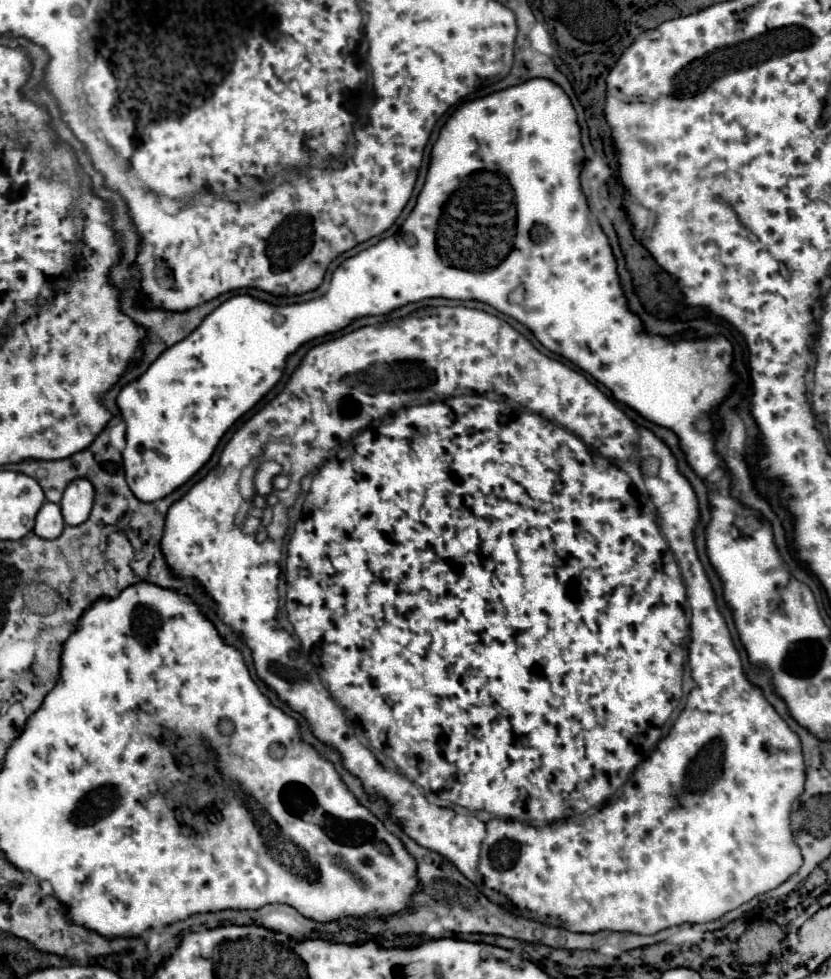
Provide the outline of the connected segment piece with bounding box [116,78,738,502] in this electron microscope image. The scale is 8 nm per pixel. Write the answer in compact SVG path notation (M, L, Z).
M532 78L526 80L522 84L510 86L506 90L494 92L490 96L472 100L464 106L460 106L444 124L440 138L436 140L432 154L430 154L430 166L428 166L428 174L426 174L426 182L424 188L418 196L418 202L412 210L412 214L406 218L406 222L400 226L398 236L390 236L380 240L378 244L362 250L360 254L344 260L332 274L330 280L330 288L324 296L320 296L318 300L310 300L310 302L300 302L300 304L290 304L290 306L270 306L266 302L260 302L252 296L234 296L230 300L226 300L224 304L220 304L212 314L208 314L204 318L204 322L184 340L176 342L174 346L166 348L150 366L148 370L138 378L128 382L120 394L118 394L118 408L120 414L126 422L126 448L122 450L122 460L124 460L124 472L126 472L126 482L130 486L130 490L134 492L134 496L138 496L138 500L142 502L156 502L164 496L168 496L170 492L174 492L176 488L187 482L210 460L212 452L216 450L220 438L224 436L224 432L240 418L244 416L266 392L270 392L276 382L282 376L282 370L286 366L286 358L296 352L302 344L332 334L336 330L342 330L344 326L348 326L354 318L360 316L380 316L380 314L388 314L404 304L410 302L418 302L424 298L450 298L450 300L480 300L490 304L492 308L496 308L498 312L508 314L510 318L516 318L520 324L528 326L534 336L538 338L538 342L542 346L546 346L550 352L564 356L566 360L570 360L572 364L576 364L578 368L582 368L584 372L588 372L592 378L596 378L600 384L604 384L618 402L628 404L630 408L634 408L636 412L640 412L646 420L670 428L676 432L676 436L680 438L680 446L688 456L688 464L692 466L692 470L706 480L716 468L722 468L722 458L716 454L714 450L714 436L716 432L722 430L722 422L714 420L714 432L700 432L694 422L698 420L710 420L716 410L718 404L722 404L734 384L738 382L738 376L734 374L734 370L730 368L734 362L734 354L732 354L732 344L724 338L724 336L708 336L708 338L694 338L694 340L686 340L684 336L660 336L660 334L648 334L644 330L644 322L640 320L638 314L634 314L628 308L628 298L624 296L624 288L622 288L622 280L618 276L618 264L610 246L608 236L604 234L602 226L598 222L590 222L588 214L588 202L586 196L582 192L580 186L580 170L584 164L584 148L580 142L580 126L578 126L578 116L576 110L568 98L568 94L552 80L548 78Z

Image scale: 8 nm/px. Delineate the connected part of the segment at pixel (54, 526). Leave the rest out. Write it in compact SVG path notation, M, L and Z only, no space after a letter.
M46 502L38 516L36 516L36 526L34 526L34 532L40 536L40 538L46 538L46 540L52 540L52 538L58 538L64 530L64 518L60 514L60 506L54 504L54 502Z

